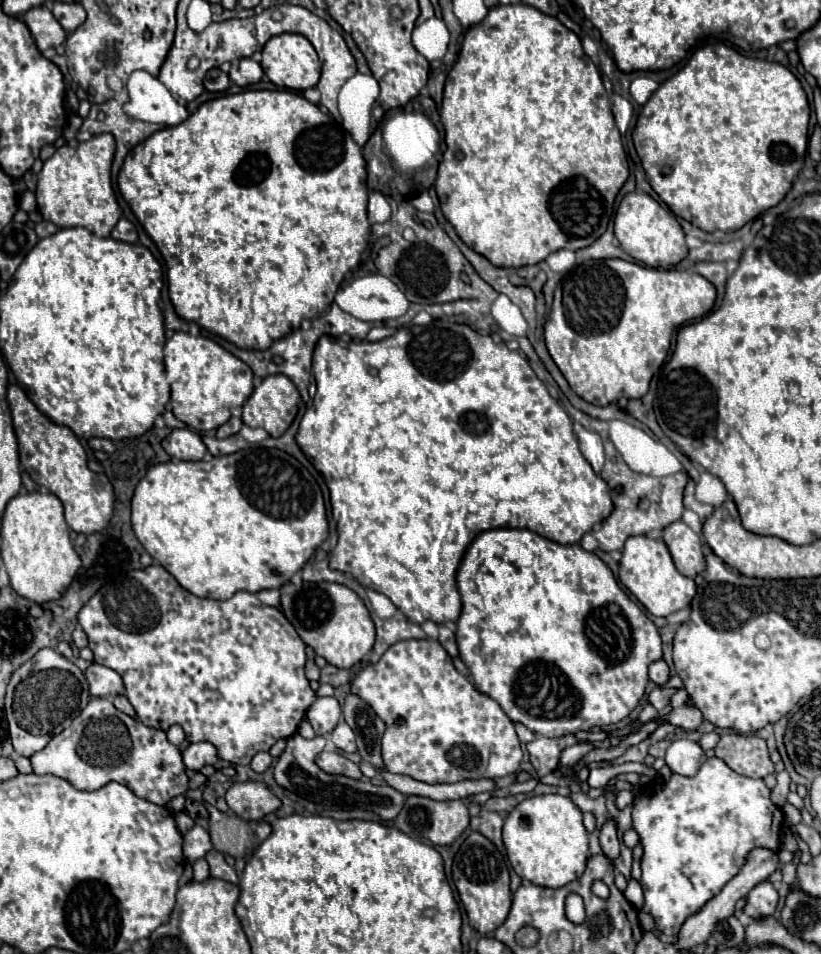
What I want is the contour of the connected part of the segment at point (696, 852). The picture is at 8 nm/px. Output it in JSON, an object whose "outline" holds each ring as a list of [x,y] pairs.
{"outline":[[[707,758],[699,772],[691,778],[671,776],[657,792],[643,792],[635,800],[633,828],[637,830],[643,844],[641,858],[641,886],[645,894],[643,912],[655,920],[655,930],[667,936],[675,936],[683,922],[699,912],[721,888],[745,866],[747,856],[753,848],[779,850],[779,834],[783,830],[783,810],[771,802],[771,790],[763,780],[747,778],[723,764],[719,758]]]}

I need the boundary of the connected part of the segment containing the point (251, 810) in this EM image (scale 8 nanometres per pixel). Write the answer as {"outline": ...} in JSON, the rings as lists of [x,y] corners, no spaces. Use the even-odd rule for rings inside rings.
{"outline":[[[245,782],[245,784],[235,784],[227,790],[225,794],[227,806],[241,816],[243,820],[255,822],[263,818],[265,814],[275,812],[281,802],[279,798],[261,782]]]}

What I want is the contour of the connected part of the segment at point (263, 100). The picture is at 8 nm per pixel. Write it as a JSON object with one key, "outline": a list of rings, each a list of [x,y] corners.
{"outline":[[[247,90],[207,100],[183,124],[151,134],[127,154],[119,172],[119,192],[125,202],[129,202],[145,232],[159,246],[159,252],[167,264],[169,298],[177,316],[197,322],[207,332],[219,334],[243,350],[267,350],[275,340],[297,330],[303,320],[313,320],[325,312],[331,306],[345,274],[359,264],[361,252],[365,250],[369,238],[367,172],[361,148],[353,142],[351,134],[345,134],[345,130],[323,114],[317,104],[311,104],[291,90]]]}

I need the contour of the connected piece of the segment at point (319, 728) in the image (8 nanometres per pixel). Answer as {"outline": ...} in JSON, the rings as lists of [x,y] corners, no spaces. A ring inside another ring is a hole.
{"outline":[[[317,698],[307,712],[307,720],[311,722],[315,734],[319,736],[329,736],[339,718],[341,718],[341,704],[337,702],[337,698]]]}

